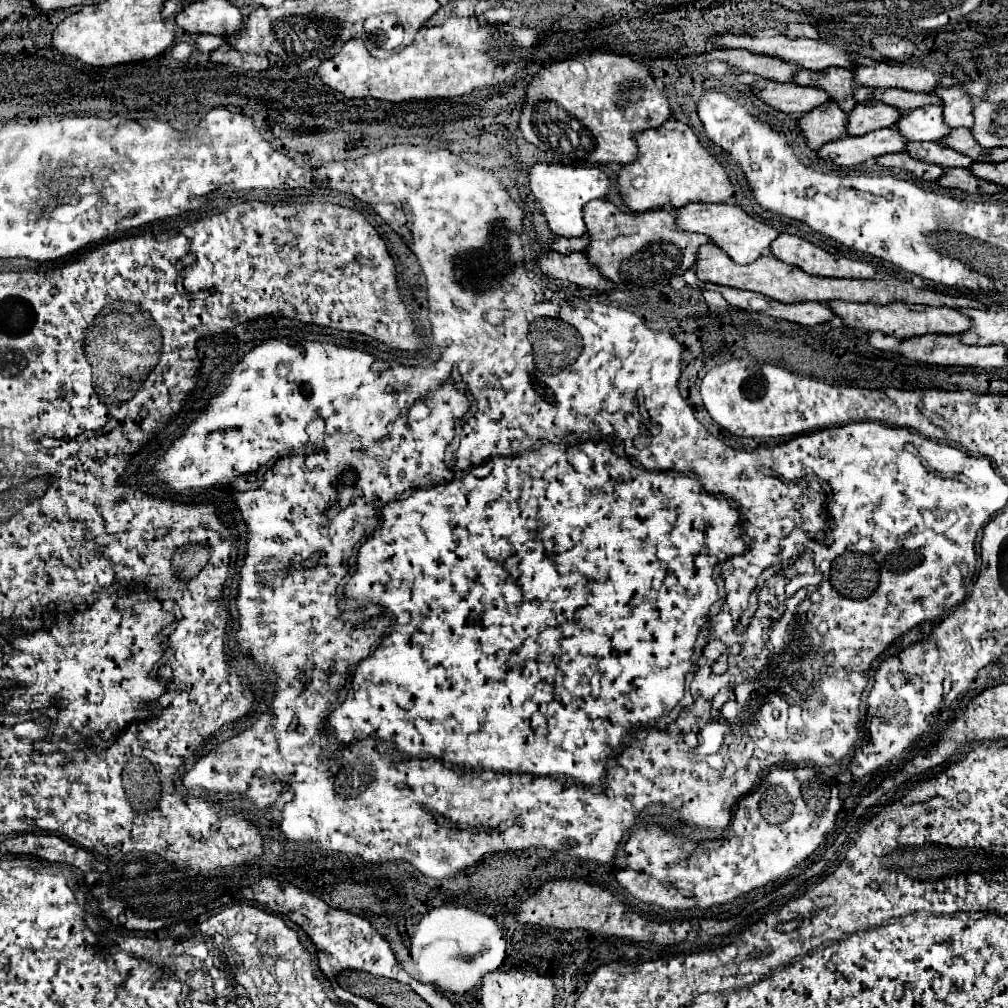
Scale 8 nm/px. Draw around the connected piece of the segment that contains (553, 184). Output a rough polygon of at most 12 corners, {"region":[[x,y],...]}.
{"region":[[536,162],[530,190],[556,236],[584,236],[582,208],[610,192],[596,166]]}

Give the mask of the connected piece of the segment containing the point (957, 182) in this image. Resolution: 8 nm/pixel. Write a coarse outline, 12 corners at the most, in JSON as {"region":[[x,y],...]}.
{"region":[[948,168],[936,182],[944,188],[976,192],[982,180],[968,168]]}

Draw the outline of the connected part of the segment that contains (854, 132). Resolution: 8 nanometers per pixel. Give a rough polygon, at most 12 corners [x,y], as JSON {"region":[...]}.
{"region":[[876,100],[848,112],[848,134],[890,128],[900,110]]}

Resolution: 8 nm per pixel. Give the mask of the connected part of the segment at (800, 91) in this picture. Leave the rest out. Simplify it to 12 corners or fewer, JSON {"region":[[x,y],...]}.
{"region":[[764,78],[752,90],[786,114],[806,114],[830,100],[824,90]]}

